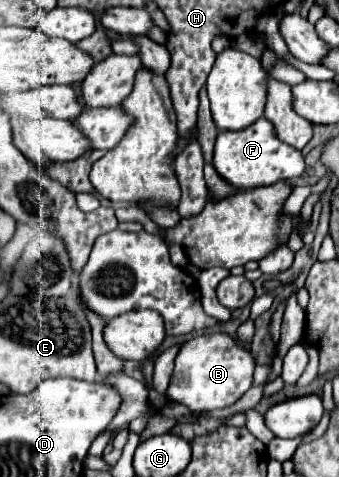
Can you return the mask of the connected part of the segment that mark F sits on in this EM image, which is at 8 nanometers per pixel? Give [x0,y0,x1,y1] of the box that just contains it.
[214,118,304,188]

